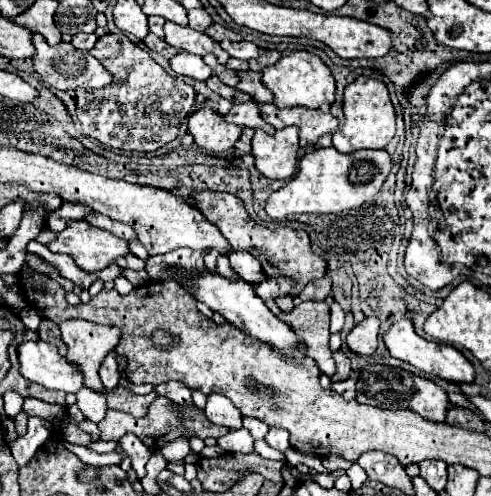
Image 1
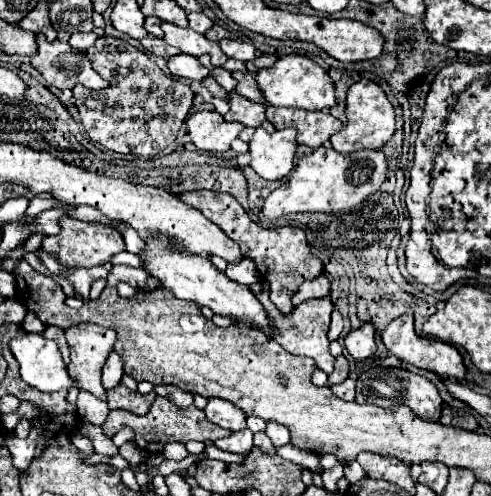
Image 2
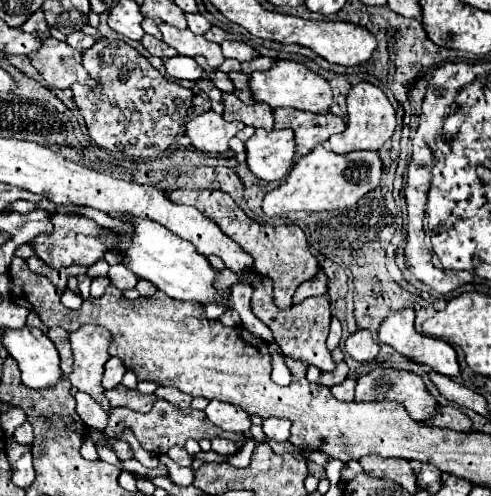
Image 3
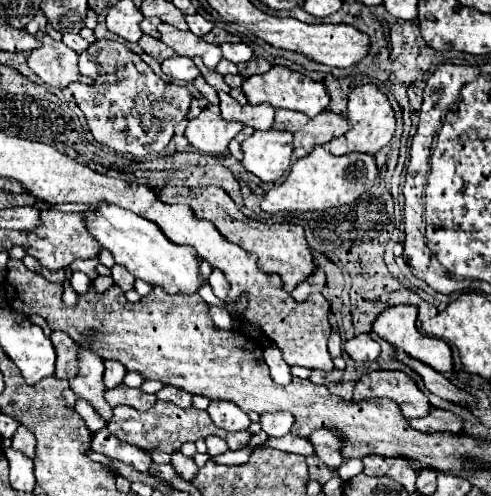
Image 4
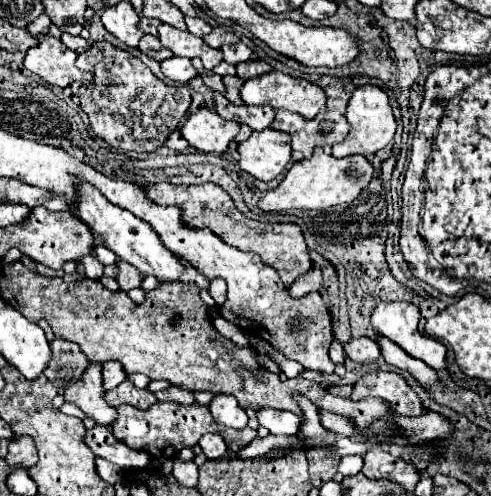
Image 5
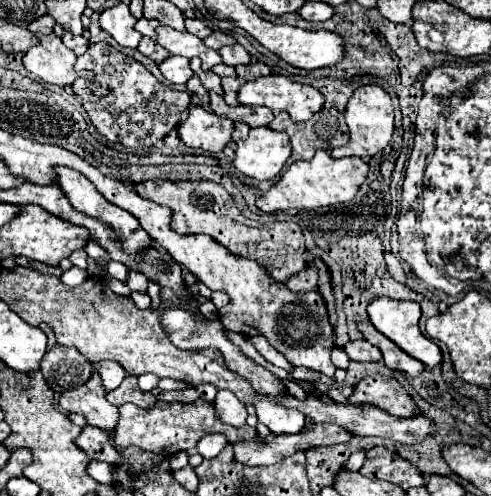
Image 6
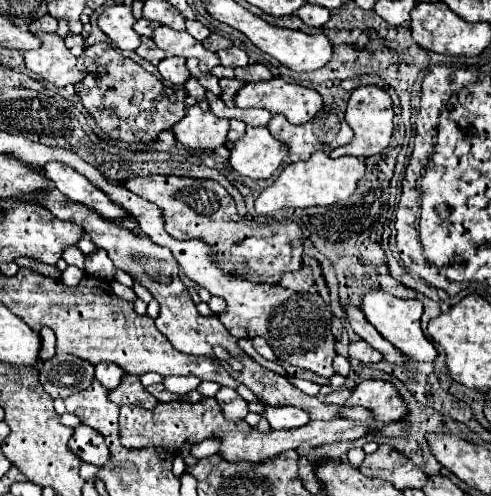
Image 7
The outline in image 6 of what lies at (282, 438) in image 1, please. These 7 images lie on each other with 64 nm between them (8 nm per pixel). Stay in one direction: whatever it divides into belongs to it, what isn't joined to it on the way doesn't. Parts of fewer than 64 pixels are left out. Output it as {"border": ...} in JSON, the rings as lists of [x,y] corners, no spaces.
{"border":[[[254,404],[256,416],[270,428],[272,434],[296,434],[304,428],[304,414],[282,404]]]}

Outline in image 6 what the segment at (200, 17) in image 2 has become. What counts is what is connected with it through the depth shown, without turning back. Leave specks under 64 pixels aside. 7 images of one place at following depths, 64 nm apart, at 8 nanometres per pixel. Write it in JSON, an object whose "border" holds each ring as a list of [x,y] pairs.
{"border":[[[190,18],[190,20],[186,20],[186,30],[188,30],[190,34],[198,36],[200,40],[204,40],[204,38],[212,32],[204,22],[200,22],[200,20],[196,20],[196,18],[194,18],[194,20],[192,20],[192,18]]]}

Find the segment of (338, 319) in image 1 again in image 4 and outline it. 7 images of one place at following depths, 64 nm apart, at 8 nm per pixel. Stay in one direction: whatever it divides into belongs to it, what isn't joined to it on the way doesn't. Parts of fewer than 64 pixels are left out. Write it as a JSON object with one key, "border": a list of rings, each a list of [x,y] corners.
{"border":[[[334,328],[334,330],[332,330],[332,334],[330,334],[330,340],[328,340],[328,350],[330,350],[330,354],[332,354],[334,358],[342,354],[342,338],[340,338],[338,328]]]}

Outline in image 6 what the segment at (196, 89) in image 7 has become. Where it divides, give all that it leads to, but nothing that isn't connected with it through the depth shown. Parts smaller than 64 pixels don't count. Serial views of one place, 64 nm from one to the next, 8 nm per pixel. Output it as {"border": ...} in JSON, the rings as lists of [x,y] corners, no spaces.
{"border":[[[192,76],[190,80],[188,80],[188,84],[186,84],[186,88],[192,92],[192,94],[198,94],[198,96],[202,96],[202,100],[204,100],[204,108],[210,108],[210,98],[208,98],[208,90],[200,84],[200,78],[198,76]]]}

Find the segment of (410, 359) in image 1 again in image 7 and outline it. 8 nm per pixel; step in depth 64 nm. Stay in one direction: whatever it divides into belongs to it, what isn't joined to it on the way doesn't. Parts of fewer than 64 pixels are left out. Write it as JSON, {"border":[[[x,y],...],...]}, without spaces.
{"border":[[[368,292],[364,296],[362,312],[364,312],[366,320],[408,358],[418,360],[418,362],[434,362],[436,360],[438,352],[420,328],[420,316],[422,316],[422,302],[420,300],[402,300],[402,298],[388,294],[388,292]]]}

